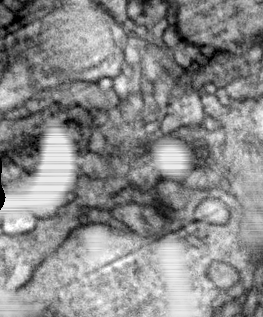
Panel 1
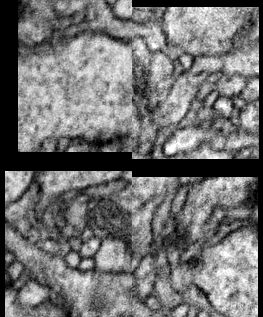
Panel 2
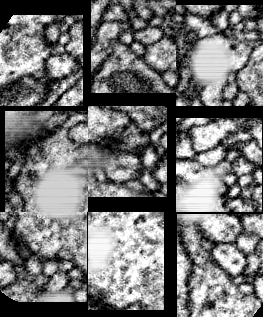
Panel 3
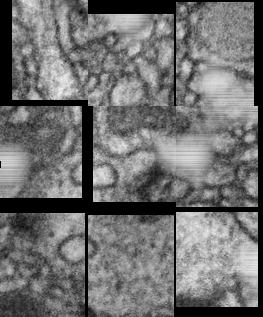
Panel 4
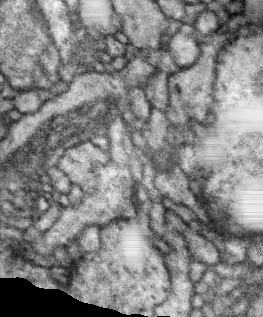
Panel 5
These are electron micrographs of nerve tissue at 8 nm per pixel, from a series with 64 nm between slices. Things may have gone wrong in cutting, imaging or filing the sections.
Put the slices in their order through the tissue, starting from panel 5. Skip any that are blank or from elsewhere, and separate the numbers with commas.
5, 2, 3, 1, 4

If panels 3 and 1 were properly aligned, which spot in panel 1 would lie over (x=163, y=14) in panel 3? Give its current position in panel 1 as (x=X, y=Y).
(x=212, y=80)

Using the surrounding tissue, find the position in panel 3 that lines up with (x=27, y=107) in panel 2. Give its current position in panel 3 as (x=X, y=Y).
(x=69, y=222)

